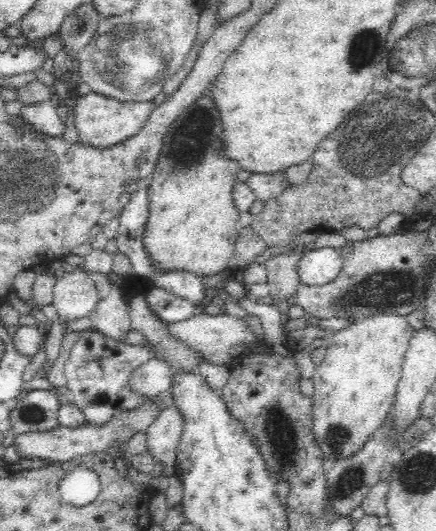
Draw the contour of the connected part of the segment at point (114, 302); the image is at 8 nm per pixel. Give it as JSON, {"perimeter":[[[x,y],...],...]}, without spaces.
{"perimeter":[[[89,270],[86,273],[94,281],[99,296],[96,308],[88,316],[92,329],[122,342],[122,338],[132,329],[124,292],[119,283],[113,281],[113,276]]]}

